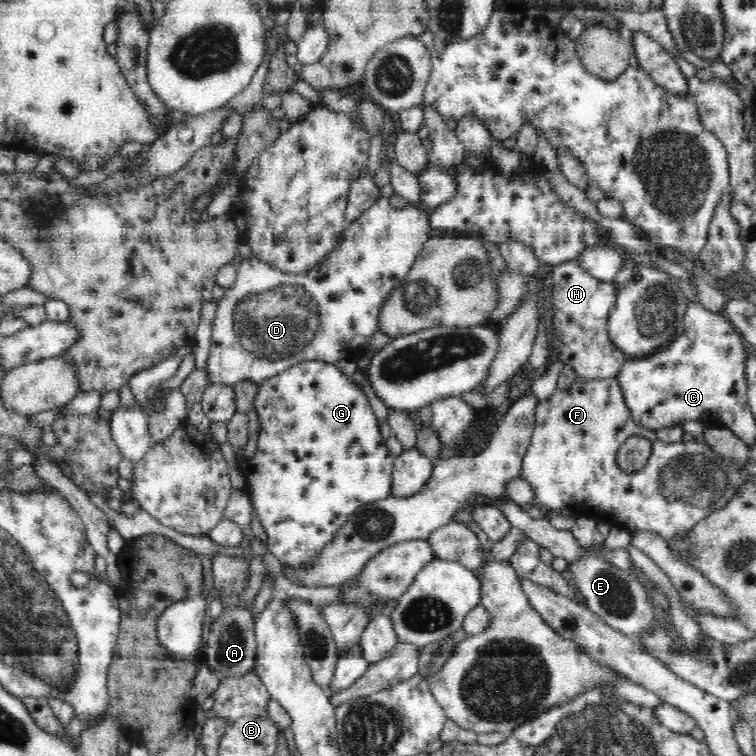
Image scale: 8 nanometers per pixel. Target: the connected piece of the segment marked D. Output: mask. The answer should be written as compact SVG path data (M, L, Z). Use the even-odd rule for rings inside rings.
M380 197L379 200L366 212L358 218L358 220L347 223L346 228L340 241L336 243L336 248L330 251L330 254L319 262L315 271L306 271L305 273L290 274L277 268L271 264L262 262L255 257L248 260L242 260L237 266L236 283L225 290L224 297L218 302L215 319L213 321L213 331L211 333L211 345L209 349L209 357L207 359L207 382L208 384L226 384L234 385L238 381L252 381L257 385L262 384L264 380L272 376L300 364L306 360L323 360L328 364L338 364L340 360L355 360L362 356L363 352L370 346L370 338L380 332L379 314L380 308L384 305L384 301L389 300L392 292L399 288L406 280L406 274L410 272L412 264L420 254L420 250L424 243L431 238L432 227L430 227L429 210L423 207L408 206L404 208L392 208L389 200Z

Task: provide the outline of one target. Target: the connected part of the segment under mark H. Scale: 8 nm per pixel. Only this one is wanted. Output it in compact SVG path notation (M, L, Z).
M576 259L552 268L552 284L553 336L561 342L557 360L571 366L577 378L582 380L616 377L627 360L612 344L608 332L609 312L616 305L616 285L594 278Z

